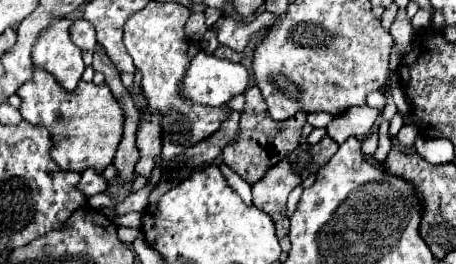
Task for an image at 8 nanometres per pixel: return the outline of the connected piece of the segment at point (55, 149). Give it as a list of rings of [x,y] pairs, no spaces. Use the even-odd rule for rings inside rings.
[[[34,68],[34,78],[18,90],[18,96],[22,96],[20,112],[22,112],[24,120],[28,120],[30,124],[42,124],[48,130],[52,130],[50,156],[56,160],[56,164],[62,170],[82,172],[84,168],[96,168],[98,172],[102,172],[112,162],[114,152],[118,148],[118,142],[122,138],[124,118],[122,118],[122,108],[120,108],[118,100],[110,94],[110,88],[106,84],[96,86],[94,82],[80,82],[74,92],[66,92],[64,88],[60,88],[60,84],[48,72]]]

